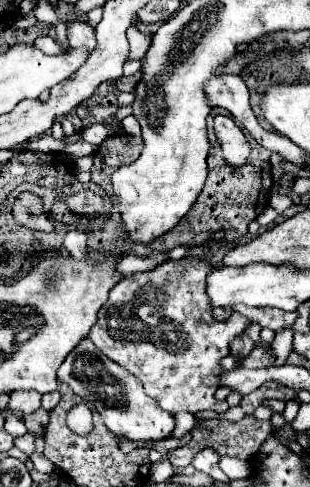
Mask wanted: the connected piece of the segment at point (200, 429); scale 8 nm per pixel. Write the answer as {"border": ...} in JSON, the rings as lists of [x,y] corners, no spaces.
{"border":[[[252,415],[242,417],[240,421],[232,423],[226,419],[208,419],[208,421],[198,421],[194,425],[194,429],[190,431],[190,441],[184,447],[178,447],[174,451],[170,451],[168,459],[172,463],[174,469],[178,467],[186,467],[188,463],[192,463],[194,455],[206,447],[214,449],[220,457],[228,455],[228,457],[238,457],[238,459],[250,459],[254,453],[258,453],[258,449],[262,447],[262,443],[268,439],[268,435],[272,435],[272,423],[270,421],[258,421]]]}

